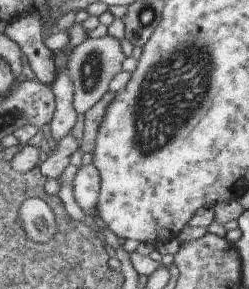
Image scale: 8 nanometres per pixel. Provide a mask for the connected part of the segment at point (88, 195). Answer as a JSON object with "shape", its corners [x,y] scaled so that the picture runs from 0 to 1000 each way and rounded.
{"shape":[[[369,564],[309,578],[309,595],[293,609],[285,651],[293,654],[293,692],[337,734],[369,734],[382,723],[394,657],[398,595]]]}

